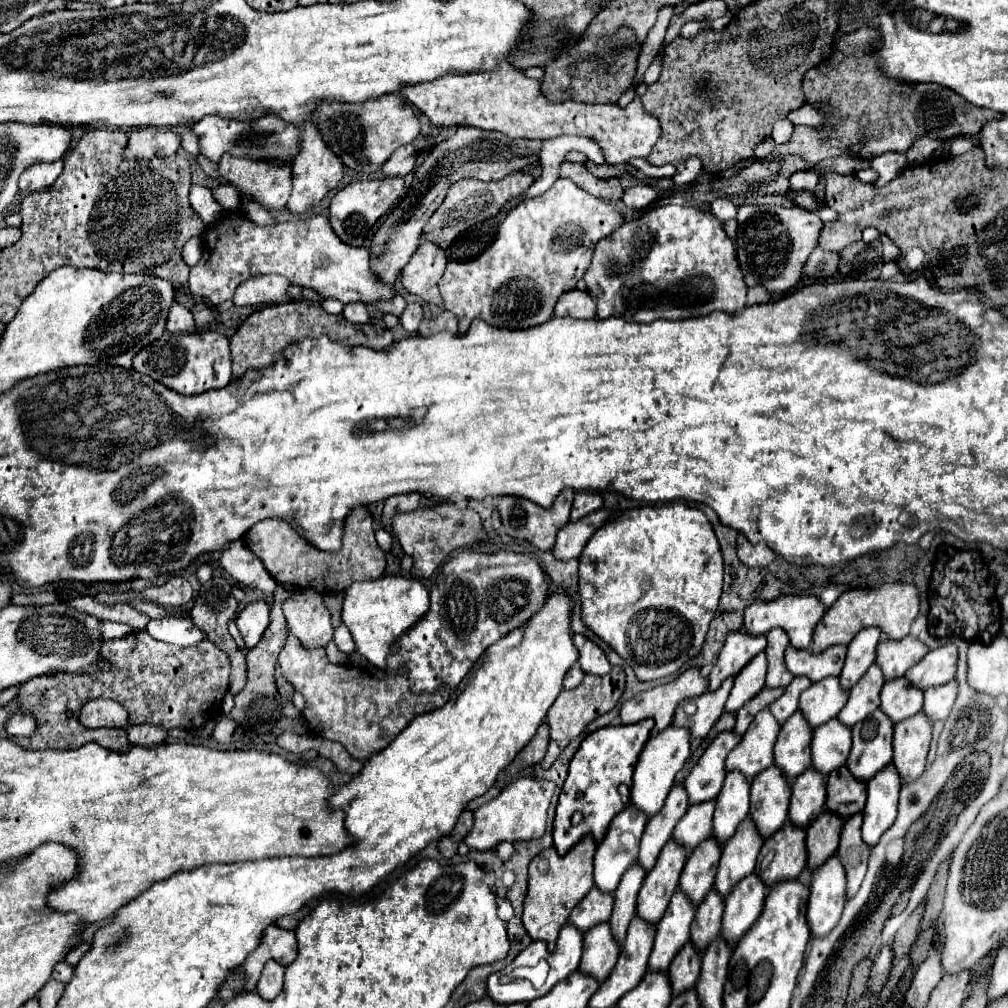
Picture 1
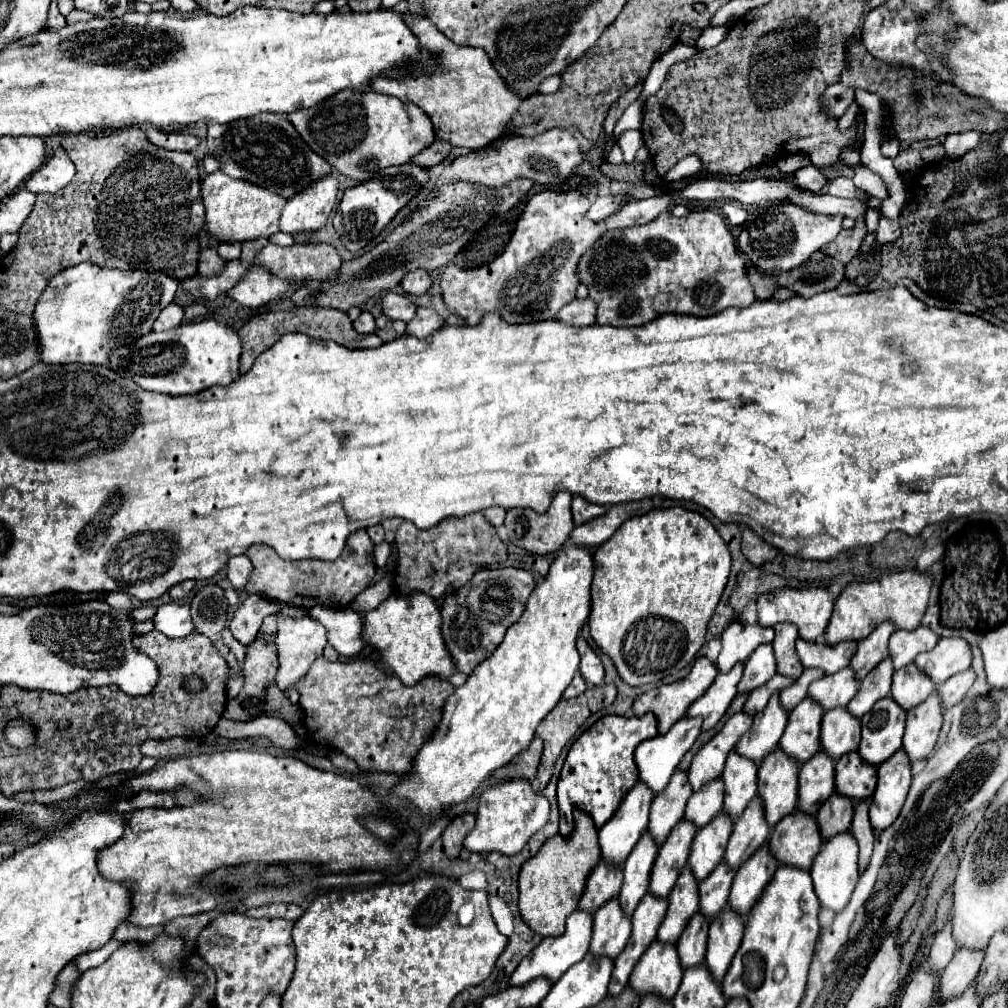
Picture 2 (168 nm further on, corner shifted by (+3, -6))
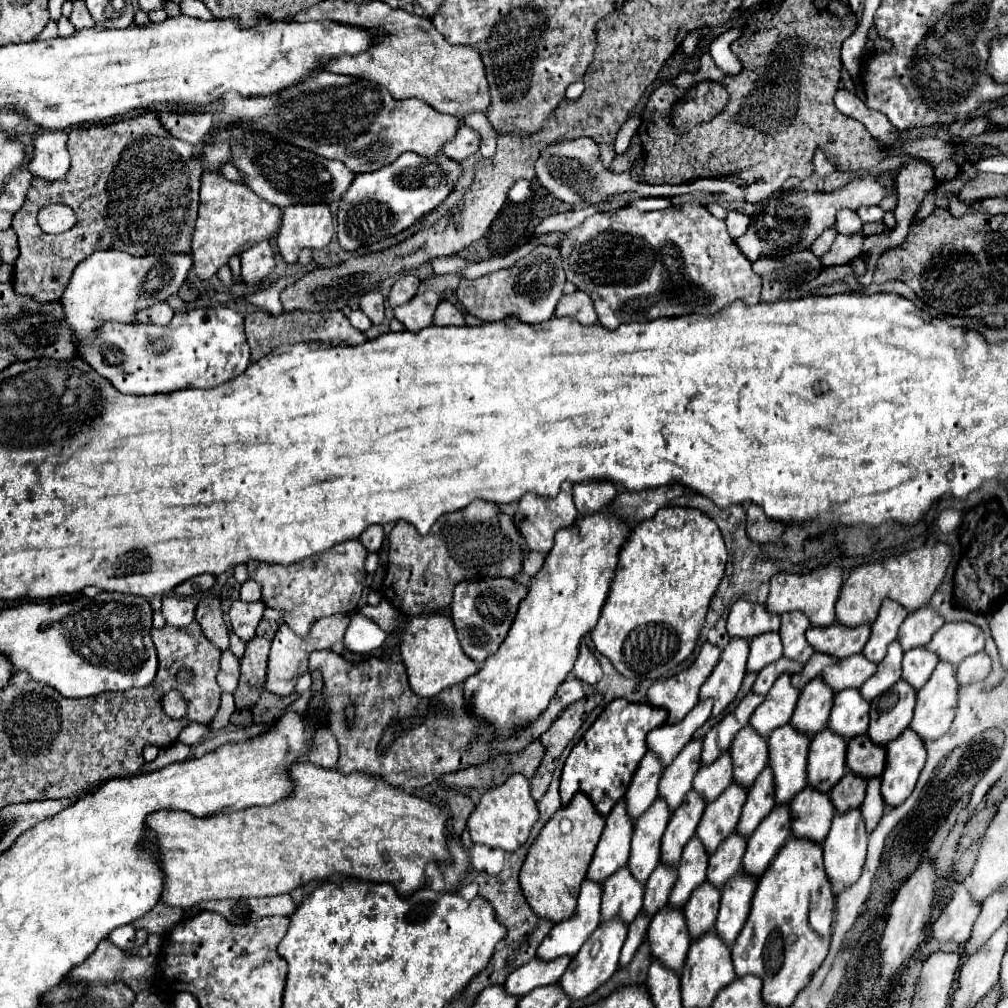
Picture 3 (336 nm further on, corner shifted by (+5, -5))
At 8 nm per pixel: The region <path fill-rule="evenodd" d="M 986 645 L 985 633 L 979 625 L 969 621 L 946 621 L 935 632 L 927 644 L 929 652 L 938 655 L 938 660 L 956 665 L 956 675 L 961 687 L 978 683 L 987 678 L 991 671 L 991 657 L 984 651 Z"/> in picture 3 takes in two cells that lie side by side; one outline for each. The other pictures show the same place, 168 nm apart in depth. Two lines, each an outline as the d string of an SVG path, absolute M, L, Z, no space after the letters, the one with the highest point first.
M946 621L926 647L938 655L938 660L957 665L965 657L984 651L985 645L985 633L976 623Z
M986 651L965 657L956 665L956 675L961 687L978 683L987 678L991 671L991 657Z

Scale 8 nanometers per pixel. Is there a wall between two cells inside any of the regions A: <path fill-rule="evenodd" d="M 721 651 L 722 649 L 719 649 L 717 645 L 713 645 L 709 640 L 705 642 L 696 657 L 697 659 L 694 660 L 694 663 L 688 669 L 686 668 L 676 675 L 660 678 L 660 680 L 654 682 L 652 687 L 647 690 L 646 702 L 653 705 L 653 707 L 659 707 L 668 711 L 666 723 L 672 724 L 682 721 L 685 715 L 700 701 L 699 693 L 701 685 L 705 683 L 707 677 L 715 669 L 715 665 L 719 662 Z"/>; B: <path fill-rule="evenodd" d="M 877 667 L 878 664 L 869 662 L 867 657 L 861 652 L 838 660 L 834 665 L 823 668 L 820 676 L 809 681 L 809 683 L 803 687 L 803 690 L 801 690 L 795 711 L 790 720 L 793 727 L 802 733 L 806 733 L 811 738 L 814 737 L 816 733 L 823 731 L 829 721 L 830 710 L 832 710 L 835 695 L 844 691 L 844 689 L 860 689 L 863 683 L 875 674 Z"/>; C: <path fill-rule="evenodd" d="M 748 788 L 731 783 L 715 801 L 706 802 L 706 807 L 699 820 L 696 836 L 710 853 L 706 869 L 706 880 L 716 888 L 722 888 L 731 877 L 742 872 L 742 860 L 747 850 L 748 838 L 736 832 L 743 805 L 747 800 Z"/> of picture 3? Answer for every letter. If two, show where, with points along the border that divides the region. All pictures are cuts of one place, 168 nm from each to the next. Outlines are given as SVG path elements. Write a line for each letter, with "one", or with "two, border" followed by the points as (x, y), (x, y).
A: one
B: two, border (820, 675), (828, 685), (835, 694)
C: two, border (735, 832), (730, 833), (710, 854)

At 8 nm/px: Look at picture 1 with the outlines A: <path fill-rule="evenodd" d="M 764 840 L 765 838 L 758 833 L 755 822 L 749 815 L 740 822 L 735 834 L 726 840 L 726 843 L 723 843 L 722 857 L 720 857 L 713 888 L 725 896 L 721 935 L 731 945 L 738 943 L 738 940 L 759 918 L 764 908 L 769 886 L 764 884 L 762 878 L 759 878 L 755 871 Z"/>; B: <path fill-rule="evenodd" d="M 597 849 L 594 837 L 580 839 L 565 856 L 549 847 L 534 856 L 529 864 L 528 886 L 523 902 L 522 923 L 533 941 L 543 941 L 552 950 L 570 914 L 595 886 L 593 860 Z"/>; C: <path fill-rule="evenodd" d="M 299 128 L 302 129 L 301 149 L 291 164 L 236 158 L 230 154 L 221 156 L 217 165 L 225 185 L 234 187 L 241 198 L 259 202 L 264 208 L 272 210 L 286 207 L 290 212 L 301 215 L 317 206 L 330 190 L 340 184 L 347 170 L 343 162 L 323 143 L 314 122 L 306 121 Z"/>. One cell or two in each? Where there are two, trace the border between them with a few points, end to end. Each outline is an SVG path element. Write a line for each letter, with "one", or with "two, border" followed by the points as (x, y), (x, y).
A: two, border (754, 871), (742, 877), (725, 897)
B: one
C: two, border (290, 164), (292, 186), (285, 206)

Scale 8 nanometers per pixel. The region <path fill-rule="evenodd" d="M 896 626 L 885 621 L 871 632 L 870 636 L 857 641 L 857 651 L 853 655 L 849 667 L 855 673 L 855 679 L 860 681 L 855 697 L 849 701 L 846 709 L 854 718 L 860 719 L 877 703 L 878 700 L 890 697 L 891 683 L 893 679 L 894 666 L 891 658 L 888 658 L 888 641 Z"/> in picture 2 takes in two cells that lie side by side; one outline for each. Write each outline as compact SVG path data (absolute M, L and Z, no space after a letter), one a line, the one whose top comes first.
M885 621L877 625L870 636L857 641L857 651L849 664L857 681L862 681L879 662L888 657L889 637L895 630L893 623Z
M884 658L879 662L862 681L855 693L855 697L849 701L846 709L854 718L860 719L877 703L878 700L890 697L891 683L894 666L891 658Z

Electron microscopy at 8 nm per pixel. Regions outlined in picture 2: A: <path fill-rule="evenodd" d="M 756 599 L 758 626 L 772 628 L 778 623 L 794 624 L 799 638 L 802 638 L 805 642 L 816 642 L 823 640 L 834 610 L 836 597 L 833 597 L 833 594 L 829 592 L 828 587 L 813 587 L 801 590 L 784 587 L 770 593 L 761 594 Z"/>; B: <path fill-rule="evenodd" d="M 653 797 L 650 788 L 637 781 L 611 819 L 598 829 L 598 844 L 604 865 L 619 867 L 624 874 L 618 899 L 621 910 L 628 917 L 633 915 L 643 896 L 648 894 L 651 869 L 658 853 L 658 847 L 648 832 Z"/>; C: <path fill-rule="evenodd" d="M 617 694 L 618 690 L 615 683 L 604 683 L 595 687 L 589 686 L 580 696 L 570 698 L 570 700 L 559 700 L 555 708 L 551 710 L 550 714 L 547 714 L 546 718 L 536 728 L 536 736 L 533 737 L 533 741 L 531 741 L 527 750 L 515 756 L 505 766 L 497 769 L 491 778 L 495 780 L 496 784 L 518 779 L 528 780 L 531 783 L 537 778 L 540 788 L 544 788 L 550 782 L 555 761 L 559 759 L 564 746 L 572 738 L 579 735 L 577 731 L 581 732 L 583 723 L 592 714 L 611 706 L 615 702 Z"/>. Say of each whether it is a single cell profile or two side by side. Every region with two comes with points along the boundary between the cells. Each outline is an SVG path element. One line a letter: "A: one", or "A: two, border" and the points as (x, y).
A: one
B: two, border (647, 831), (636, 842), (622, 863), (622, 868)
C: two, border (536, 734), (543, 742), (543, 749), (535, 774), (536, 777)

